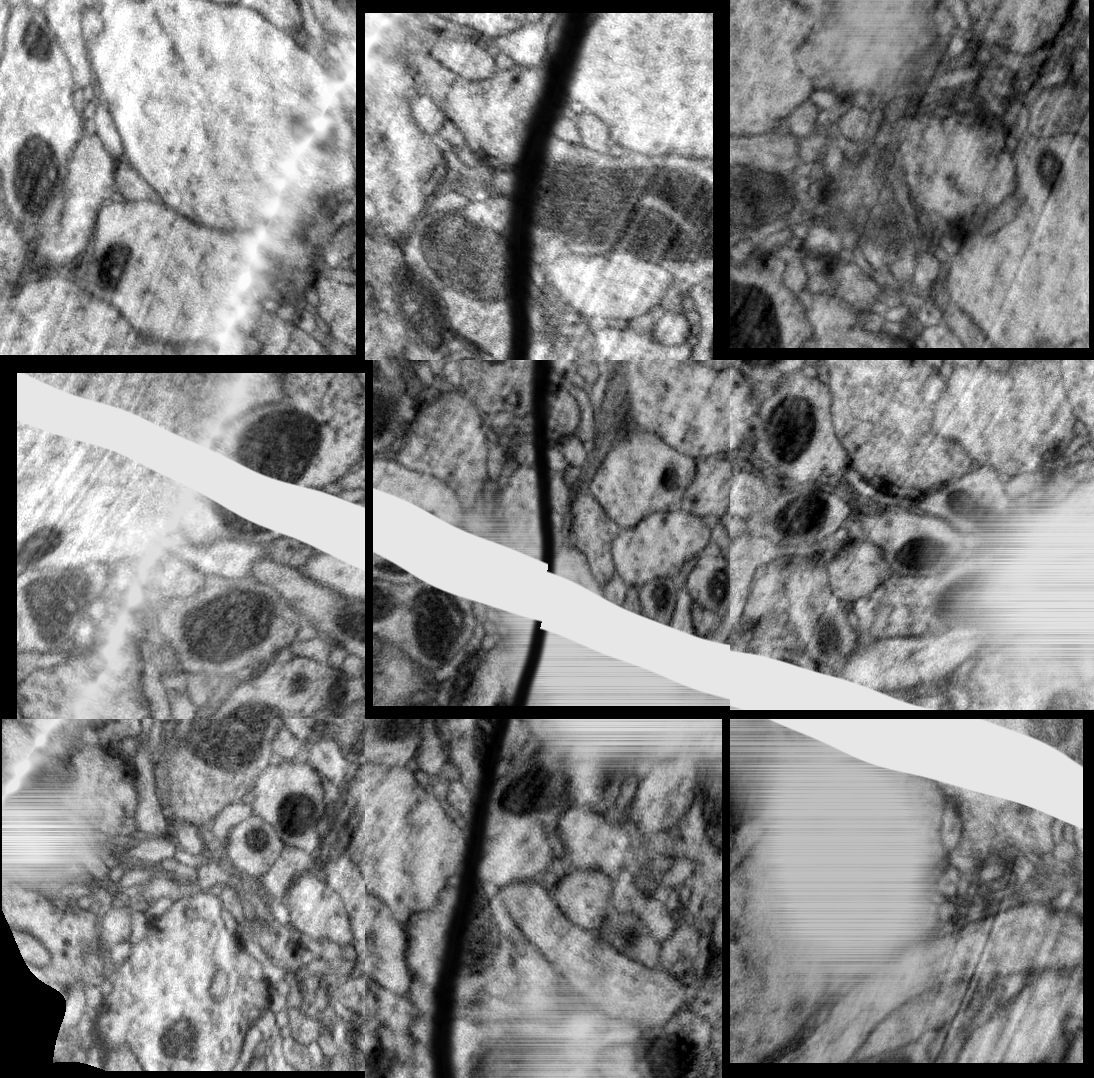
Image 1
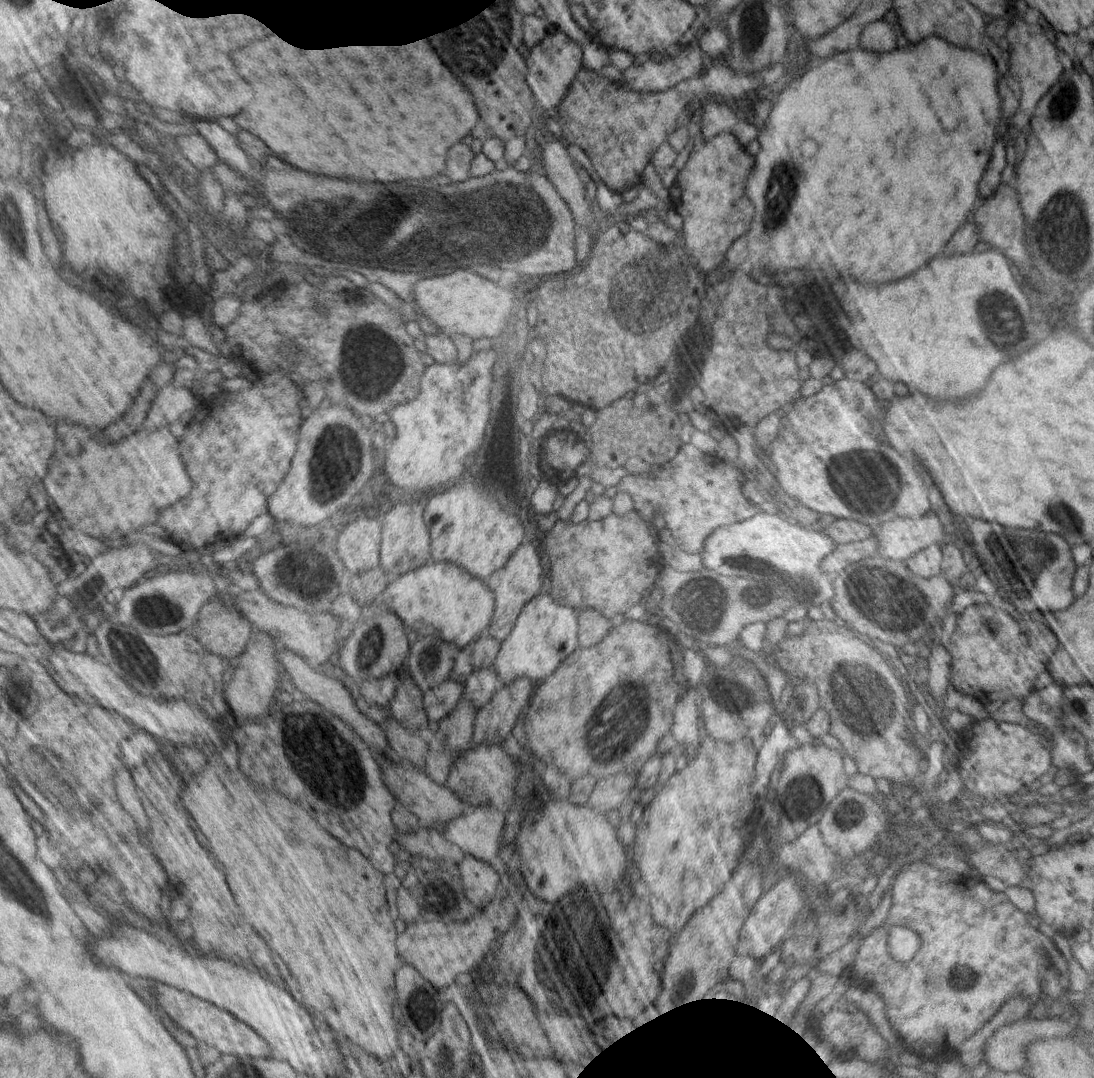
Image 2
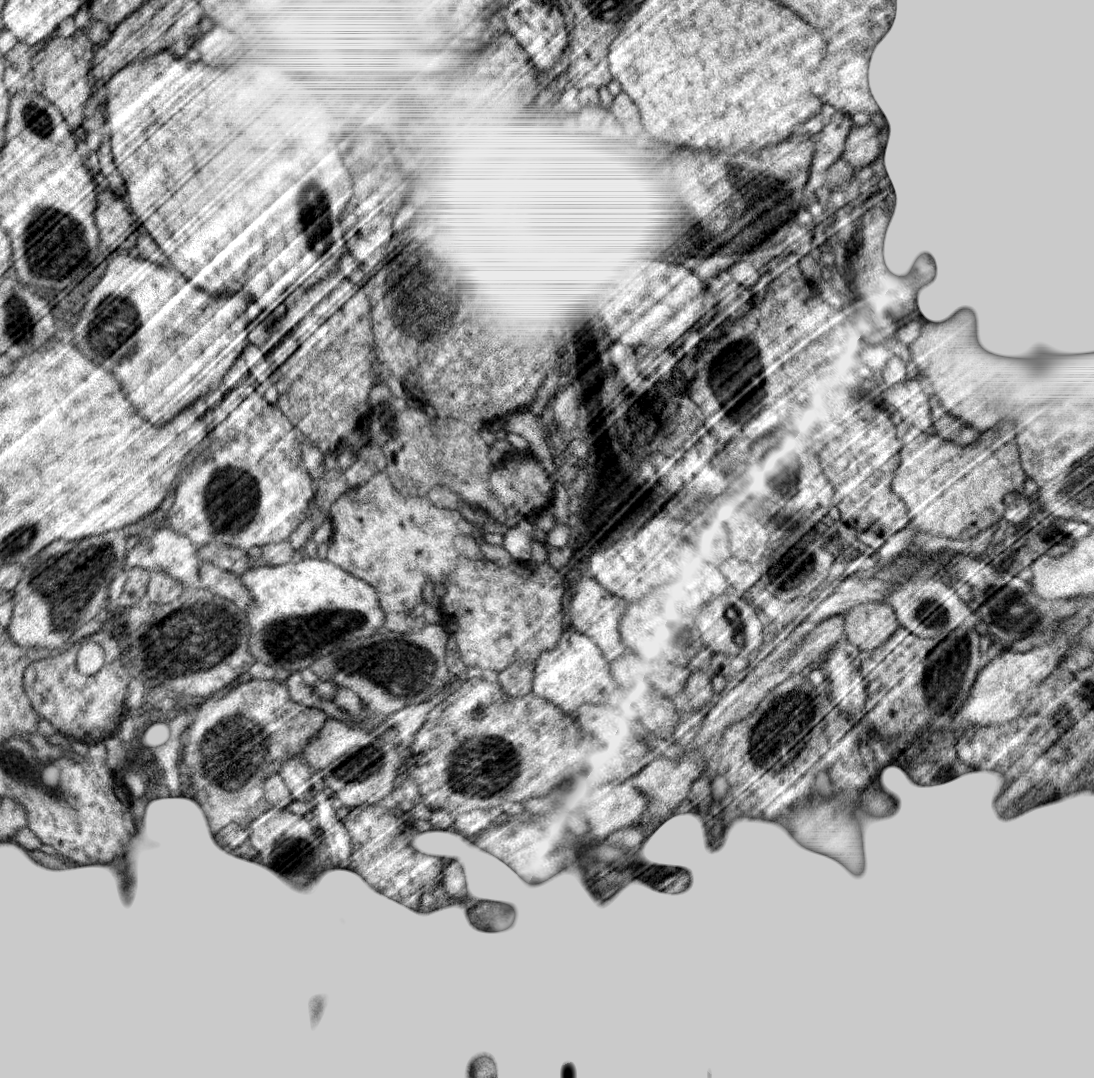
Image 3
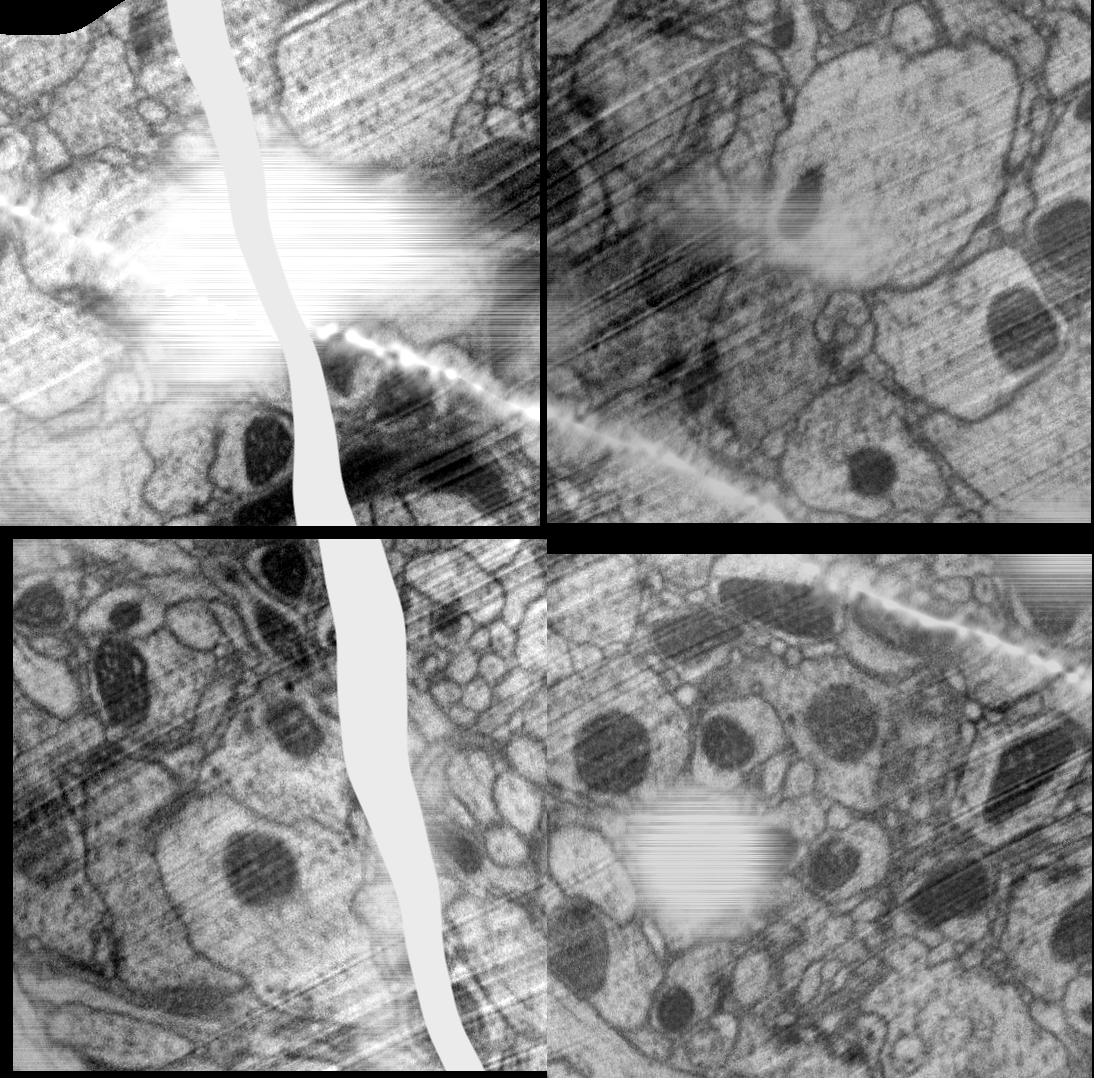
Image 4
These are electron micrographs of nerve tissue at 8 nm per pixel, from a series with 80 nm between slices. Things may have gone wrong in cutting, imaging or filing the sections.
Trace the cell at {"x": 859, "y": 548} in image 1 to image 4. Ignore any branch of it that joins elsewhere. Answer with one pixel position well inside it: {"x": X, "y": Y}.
{"x": 190, "y": 621}

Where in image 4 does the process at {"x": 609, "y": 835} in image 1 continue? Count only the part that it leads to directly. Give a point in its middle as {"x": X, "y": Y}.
{"x": 517, "y": 803}

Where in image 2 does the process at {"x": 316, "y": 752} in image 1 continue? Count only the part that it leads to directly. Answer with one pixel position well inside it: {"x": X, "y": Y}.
{"x": 779, "y": 740}

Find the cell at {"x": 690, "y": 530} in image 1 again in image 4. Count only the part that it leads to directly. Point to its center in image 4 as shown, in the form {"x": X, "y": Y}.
{"x": 448, "y": 577}

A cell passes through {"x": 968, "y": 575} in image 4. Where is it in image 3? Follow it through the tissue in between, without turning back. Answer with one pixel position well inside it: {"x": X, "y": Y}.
{"x": 165, "y": 551}

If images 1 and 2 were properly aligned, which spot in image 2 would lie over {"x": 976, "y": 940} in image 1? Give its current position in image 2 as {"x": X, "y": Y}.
{"x": 168, "y": 952}

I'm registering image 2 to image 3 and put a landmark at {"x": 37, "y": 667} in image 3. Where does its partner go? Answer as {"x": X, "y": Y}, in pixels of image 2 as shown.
{"x": 1038, "y": 638}

